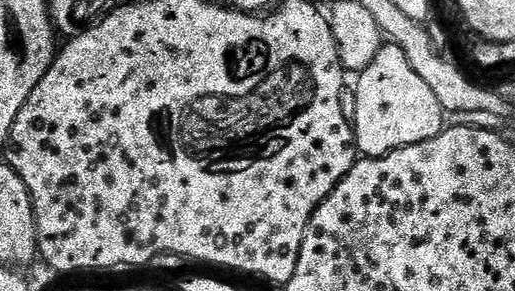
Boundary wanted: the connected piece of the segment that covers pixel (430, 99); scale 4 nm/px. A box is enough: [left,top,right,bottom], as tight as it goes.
[351,43,445,160]

